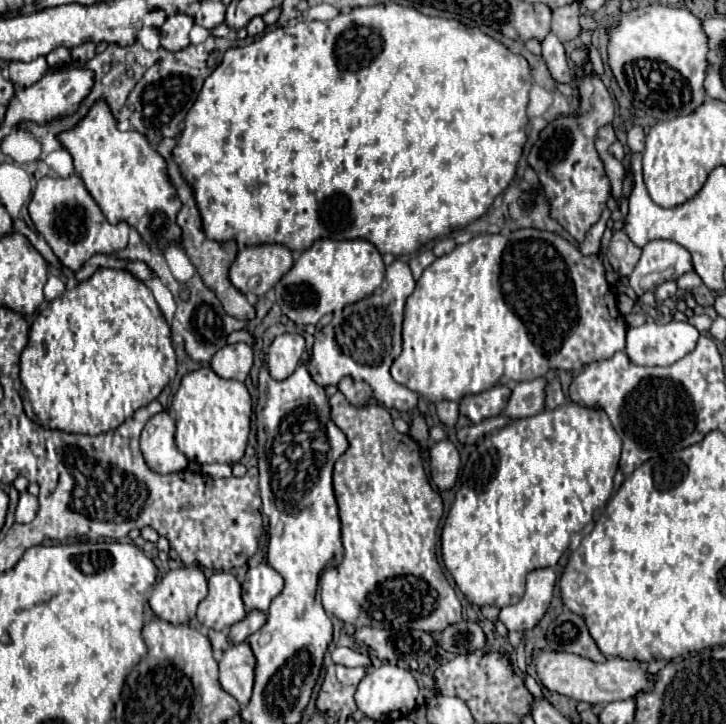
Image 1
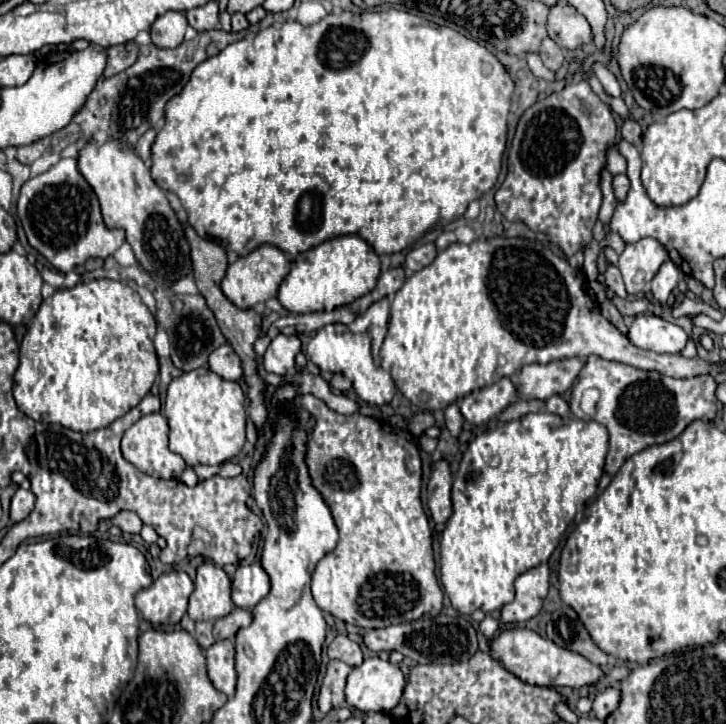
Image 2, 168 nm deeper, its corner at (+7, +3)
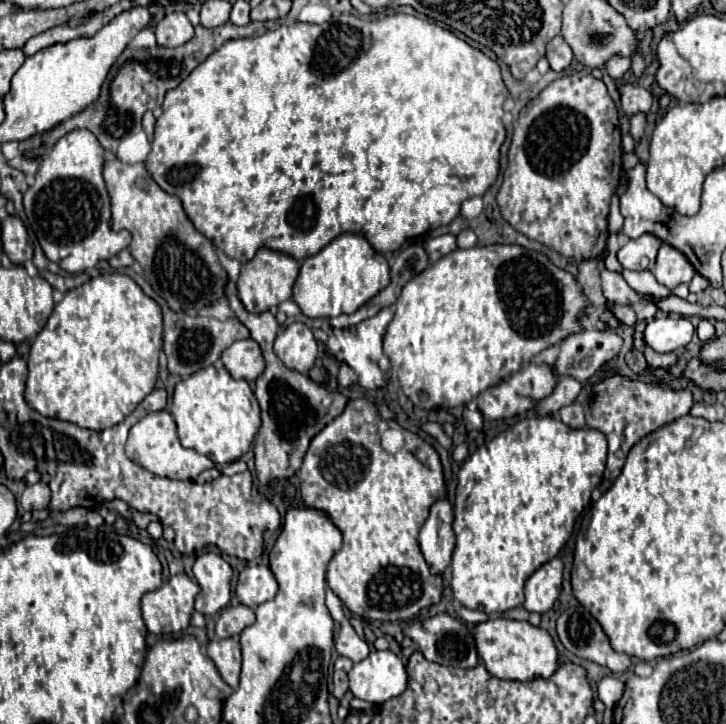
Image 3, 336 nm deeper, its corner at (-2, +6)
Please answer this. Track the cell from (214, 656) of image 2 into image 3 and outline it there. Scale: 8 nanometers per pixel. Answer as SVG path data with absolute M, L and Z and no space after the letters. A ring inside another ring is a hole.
M231 636L225 640L211 640L207 646L207 656L215 662L221 678L235 690L239 686L239 672L241 672L239 638Z

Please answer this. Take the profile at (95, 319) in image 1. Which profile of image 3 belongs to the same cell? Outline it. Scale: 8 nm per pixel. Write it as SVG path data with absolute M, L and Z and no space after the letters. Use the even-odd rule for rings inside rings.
M115 272L105 278L95 278L81 288L69 290L31 344L27 362L29 378L24 395L27 404L43 416L67 420L87 430L105 430L119 424L155 388L161 334L163 320L159 304L145 296L129 276Z

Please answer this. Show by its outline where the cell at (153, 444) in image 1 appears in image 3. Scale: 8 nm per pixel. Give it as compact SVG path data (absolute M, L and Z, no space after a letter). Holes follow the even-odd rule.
M159 410L159 412L151 412L151 414L143 416L131 428L125 452L127 452L129 460L133 460L135 464L143 466L145 470L153 472L155 476L171 478L171 480L195 480L203 470L215 466L207 456L197 454L195 450L185 450L181 446L175 420L173 420L173 416L167 410Z

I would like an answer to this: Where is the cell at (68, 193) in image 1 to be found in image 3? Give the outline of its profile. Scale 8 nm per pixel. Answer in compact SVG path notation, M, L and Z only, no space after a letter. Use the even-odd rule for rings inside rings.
M71 130L41 160L35 184L23 196L27 220L45 256L71 274L89 270L99 260L109 260L131 244L127 230L115 232L111 228L103 164L105 150L99 140L89 130Z

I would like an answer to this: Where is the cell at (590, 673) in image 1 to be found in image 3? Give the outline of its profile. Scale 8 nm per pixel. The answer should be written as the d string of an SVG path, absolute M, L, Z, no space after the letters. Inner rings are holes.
M503 616L479 622L475 624L475 644L479 660L495 678L501 680L549 678L559 666L559 654L549 632L543 628L535 628L529 622L517 622Z

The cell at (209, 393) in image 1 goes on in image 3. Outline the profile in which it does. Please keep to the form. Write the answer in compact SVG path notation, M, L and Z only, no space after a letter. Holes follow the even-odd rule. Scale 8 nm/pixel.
M207 366L175 386L171 414L177 422L177 432L183 448L191 448L217 466L239 460L253 444L259 432L259 404L245 380L235 380L225 368Z

